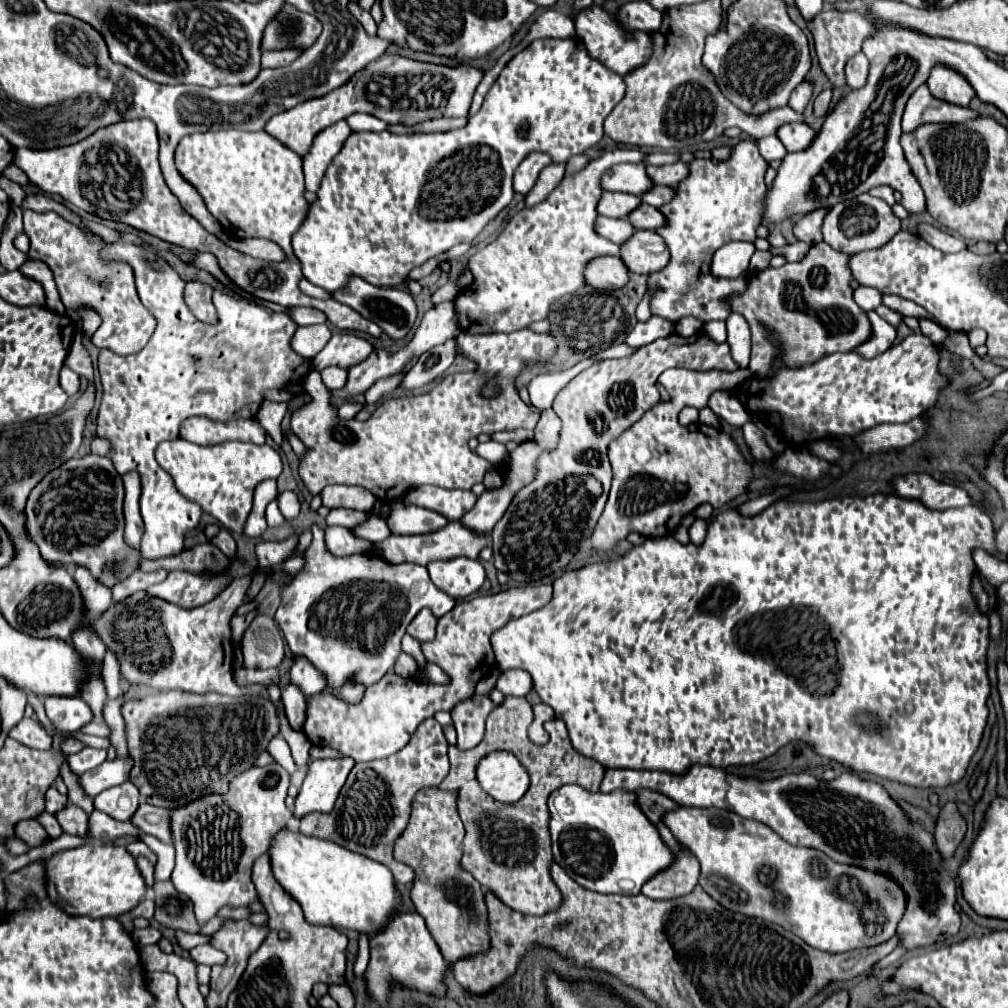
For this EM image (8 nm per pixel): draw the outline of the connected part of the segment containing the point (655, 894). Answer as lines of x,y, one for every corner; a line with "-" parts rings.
658,823
656,829
658,829
662,841
672,851
674,861
670,867
662,869
652,879
648,879
642,887
642,893
650,899
676,899
676,897
688,895
698,885
700,863
692,853
688,853
688,849
680,847
680,843
668,831
666,825

